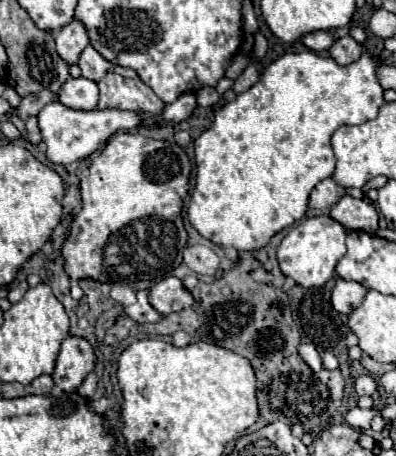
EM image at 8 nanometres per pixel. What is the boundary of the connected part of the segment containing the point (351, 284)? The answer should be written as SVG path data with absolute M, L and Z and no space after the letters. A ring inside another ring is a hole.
M338 279L334 289L332 289L332 307L334 311L338 313L352 313L364 299L366 295L366 289L356 283L356 281L344 281L344 279Z

